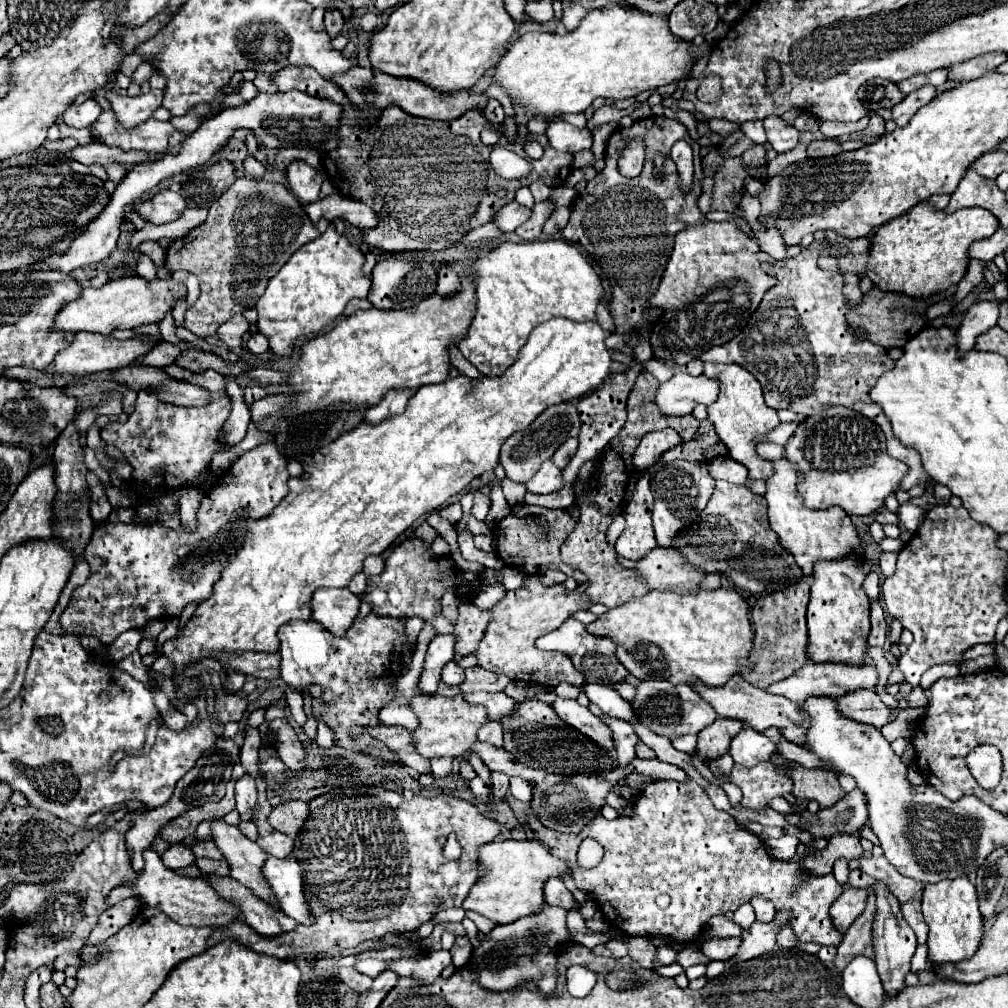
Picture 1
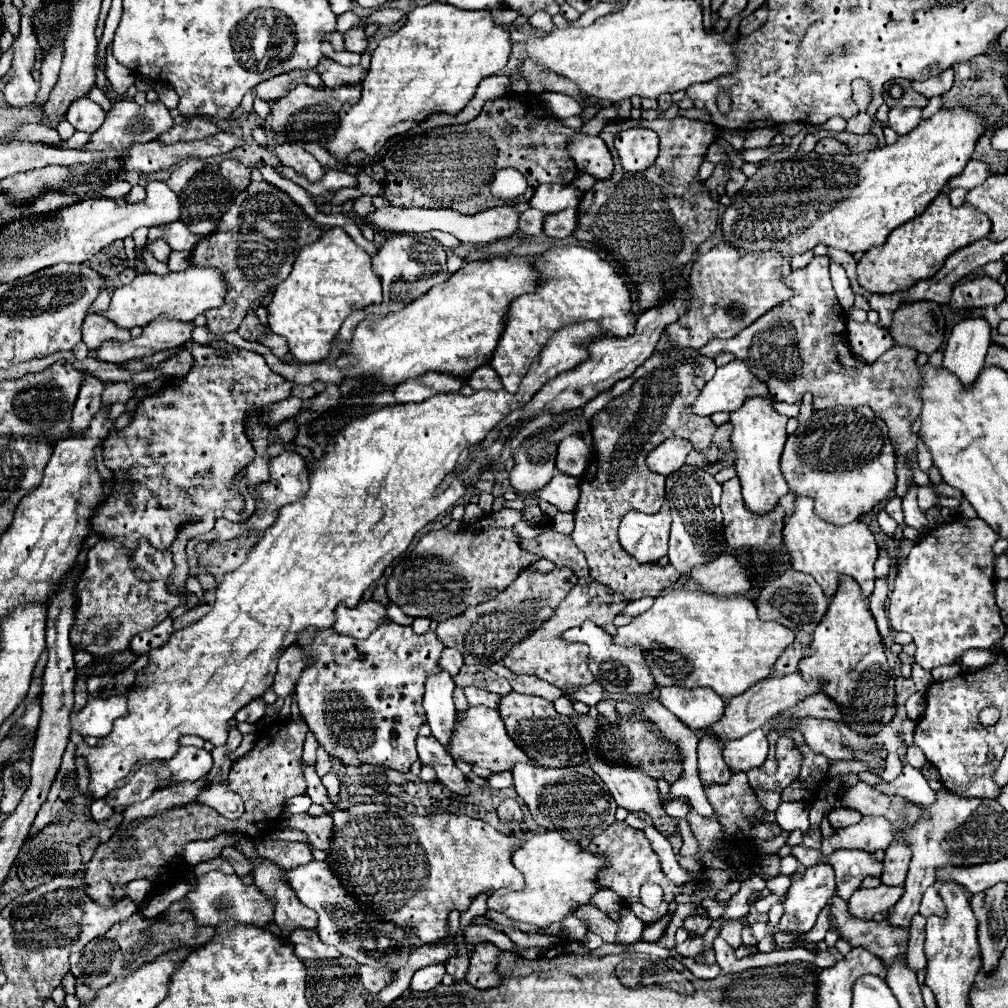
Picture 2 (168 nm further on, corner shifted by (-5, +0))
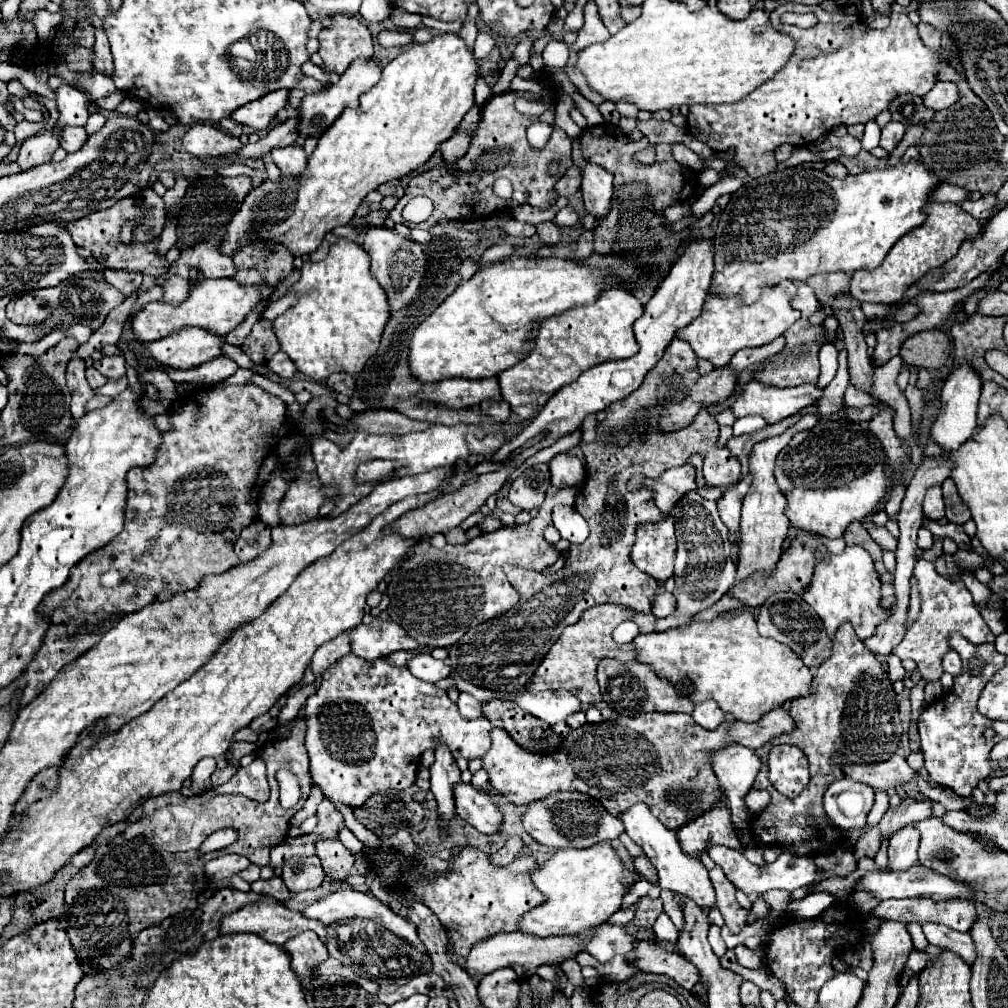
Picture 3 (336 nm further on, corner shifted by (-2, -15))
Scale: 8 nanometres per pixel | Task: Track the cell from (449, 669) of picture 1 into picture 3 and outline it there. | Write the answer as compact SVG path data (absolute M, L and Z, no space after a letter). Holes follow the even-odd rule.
M429 653L415 655L415 657L407 663L407 669L409 669L413 675L417 675L417 679L423 679L423 681L429 681L429 683L435 683L435 681L439 681L439 679L449 677L449 671L451 671L443 661L433 659Z

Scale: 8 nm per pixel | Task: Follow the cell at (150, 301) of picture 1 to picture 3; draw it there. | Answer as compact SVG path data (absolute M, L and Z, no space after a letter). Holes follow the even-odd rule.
M203 279L197 287L191 287L189 299L181 307L169 307L167 303L149 303L141 313L137 313L131 321L131 331L135 339L141 343L163 339L183 327L209 327L209 331L217 331L217 335L227 335L237 329L245 317L255 311L255 307L263 301L271 301L275 287L269 285L239 285L235 279Z

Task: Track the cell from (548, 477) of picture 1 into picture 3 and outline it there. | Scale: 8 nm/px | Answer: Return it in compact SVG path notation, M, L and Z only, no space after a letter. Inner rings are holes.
M559 505L553 509L551 519L555 529L561 533L561 539L567 539L569 543L583 543L589 537L589 525L575 507Z

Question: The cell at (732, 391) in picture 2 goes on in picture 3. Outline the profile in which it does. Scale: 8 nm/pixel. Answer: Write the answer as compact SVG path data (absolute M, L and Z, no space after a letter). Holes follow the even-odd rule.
M749 383L741 395L731 403L735 417L761 415L769 425L783 421L811 405L817 405L823 391L815 383L805 383L797 387L771 387L763 383Z

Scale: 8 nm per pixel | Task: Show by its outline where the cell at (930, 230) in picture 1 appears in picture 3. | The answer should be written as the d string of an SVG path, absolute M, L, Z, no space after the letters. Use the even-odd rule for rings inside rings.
M929 201L925 203L923 211L927 215L925 223L909 231L907 235L903 235L893 245L893 249L887 253L885 261L877 269L859 269L853 273L851 285L849 285L849 293L853 299L869 301L869 303L883 303L883 305L901 301L907 287L917 283L927 271L941 267L945 261L955 257L965 239L971 239L981 233L979 221L967 211L963 211L963 207L957 203Z

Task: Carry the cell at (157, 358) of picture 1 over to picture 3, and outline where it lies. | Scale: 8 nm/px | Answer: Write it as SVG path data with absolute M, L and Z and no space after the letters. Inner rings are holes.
M111 355L111 357L101 357L99 361L93 363L107 379L121 379L125 375L125 359L123 355Z

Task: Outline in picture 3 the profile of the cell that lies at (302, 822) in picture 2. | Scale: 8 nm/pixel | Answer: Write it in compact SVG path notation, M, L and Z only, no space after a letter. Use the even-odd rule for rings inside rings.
M327 839L317 845L317 857L323 861L323 869L331 879L347 879L355 857L349 849L343 847L339 839Z

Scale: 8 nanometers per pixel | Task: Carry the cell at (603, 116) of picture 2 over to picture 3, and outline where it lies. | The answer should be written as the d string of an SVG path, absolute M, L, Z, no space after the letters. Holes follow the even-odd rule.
M571 167L553 187L553 191L557 193L557 197L571 197L581 185L581 171L579 167Z

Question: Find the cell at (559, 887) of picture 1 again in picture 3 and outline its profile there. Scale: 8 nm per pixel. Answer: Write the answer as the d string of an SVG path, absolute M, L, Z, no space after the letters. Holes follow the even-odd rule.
M653 941L637 943L635 951L639 955L639 961L635 961L633 965L639 967L641 971L667 975L687 991L691 991L693 985L701 981L701 975L697 973L697 969L687 959L683 959L679 953L667 953L667 951L657 949L653 945Z

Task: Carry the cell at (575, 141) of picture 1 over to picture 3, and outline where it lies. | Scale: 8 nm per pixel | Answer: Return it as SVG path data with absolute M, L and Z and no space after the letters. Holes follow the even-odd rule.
M587 163L581 181L581 193L583 193L585 209L597 219L605 217L611 211L613 175L599 165Z

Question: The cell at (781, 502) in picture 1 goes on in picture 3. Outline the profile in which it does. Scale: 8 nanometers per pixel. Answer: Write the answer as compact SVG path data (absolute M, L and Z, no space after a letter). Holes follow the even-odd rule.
M847 547L841 555L829 555L829 561L817 551L817 567L809 589L801 595L821 617L827 635L833 639L841 623L851 623L863 641L875 635L879 623L889 619L889 609L881 607L881 581L871 555L863 547Z

